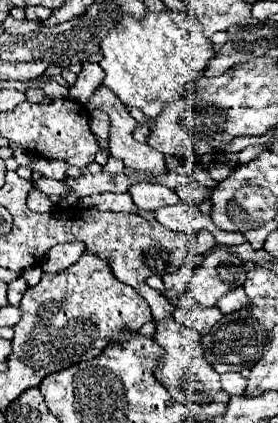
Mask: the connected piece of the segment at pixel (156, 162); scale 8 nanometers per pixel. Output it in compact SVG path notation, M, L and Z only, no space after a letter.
M100 85L98 87L98 93L94 93L94 97L90 97L90 101L86 103L86 107L90 111L98 109L98 111L104 111L108 117L110 117L110 135L108 135L108 141L110 141L110 155L112 157L118 157L124 161L126 165L126 173L130 171L150 171L150 173L164 173L166 171L166 163L164 163L164 155L160 155L160 151L152 149L150 145L142 145L138 143L136 139L132 139L132 133L136 129L136 121L134 117L128 113L126 105L122 105L118 101L118 95L110 93L110 89L106 89L106 85Z

